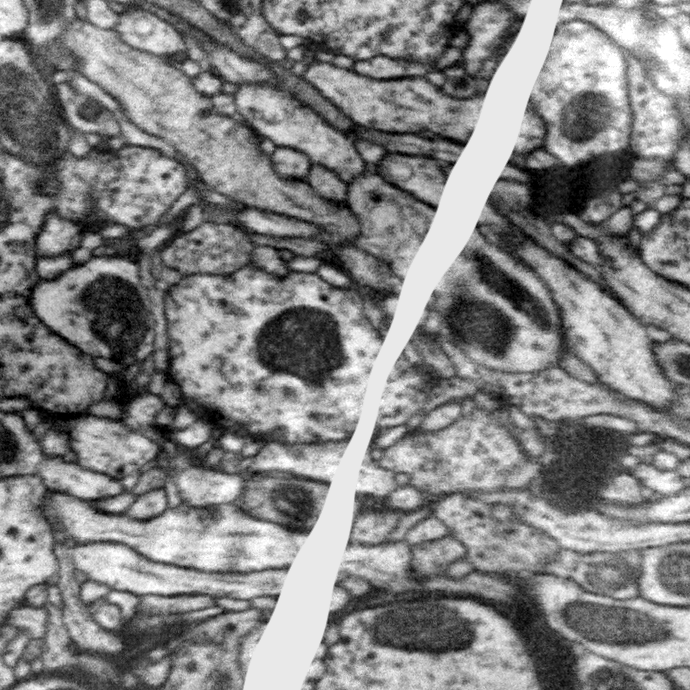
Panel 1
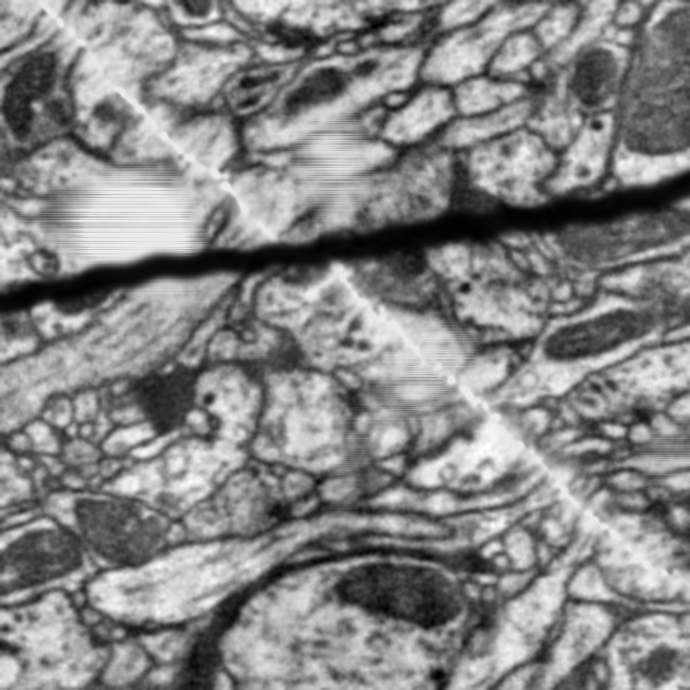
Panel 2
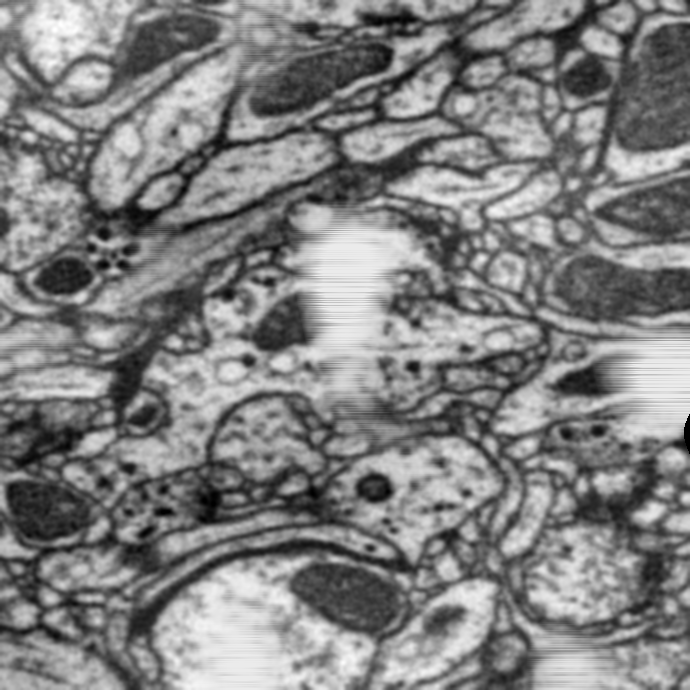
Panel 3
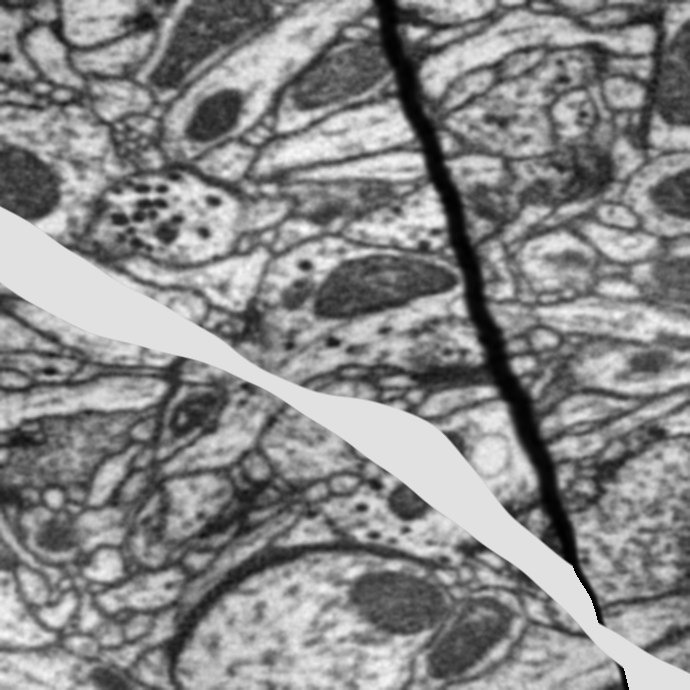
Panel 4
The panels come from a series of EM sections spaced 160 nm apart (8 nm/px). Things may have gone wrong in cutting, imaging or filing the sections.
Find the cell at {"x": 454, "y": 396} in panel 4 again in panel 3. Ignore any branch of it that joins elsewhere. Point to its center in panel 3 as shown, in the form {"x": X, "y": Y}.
{"x": 348, "y": 446}

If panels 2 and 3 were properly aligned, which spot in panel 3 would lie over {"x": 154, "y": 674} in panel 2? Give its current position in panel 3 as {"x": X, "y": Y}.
{"x": 77, "y": 654}

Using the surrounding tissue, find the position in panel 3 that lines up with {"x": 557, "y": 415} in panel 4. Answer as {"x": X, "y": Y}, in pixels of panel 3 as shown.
{"x": 539, "y": 421}

